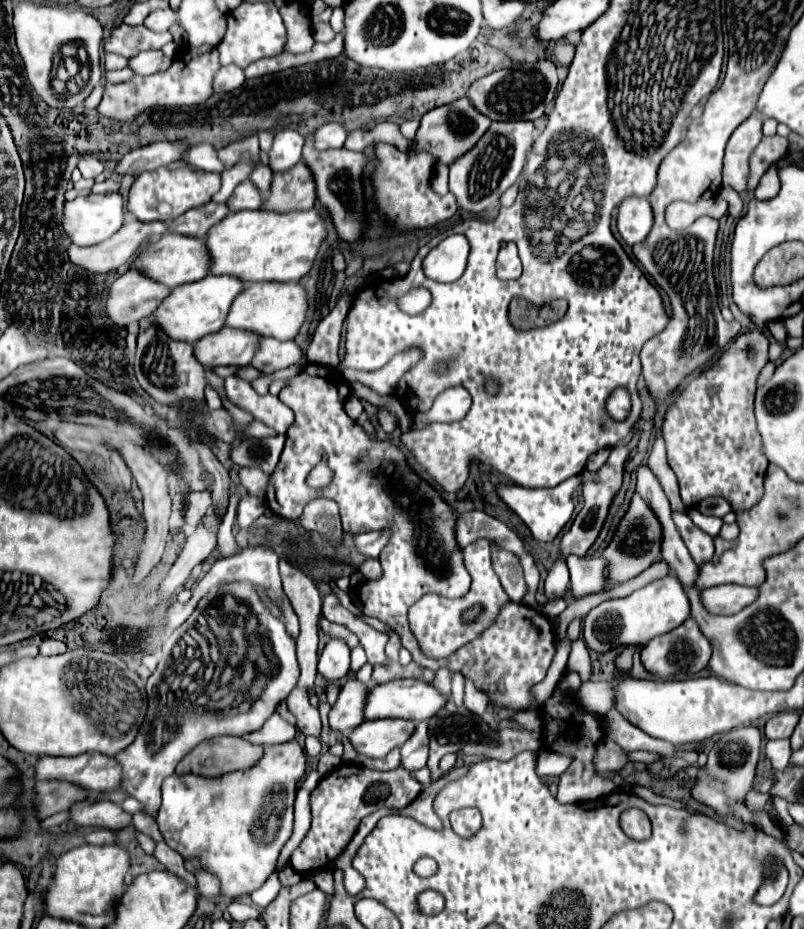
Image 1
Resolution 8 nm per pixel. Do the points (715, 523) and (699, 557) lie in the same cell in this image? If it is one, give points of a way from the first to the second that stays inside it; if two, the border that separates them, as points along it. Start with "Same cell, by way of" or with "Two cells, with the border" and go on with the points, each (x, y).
Two cells, with the border (688, 512), (691, 521), (699, 529), (713, 537)

